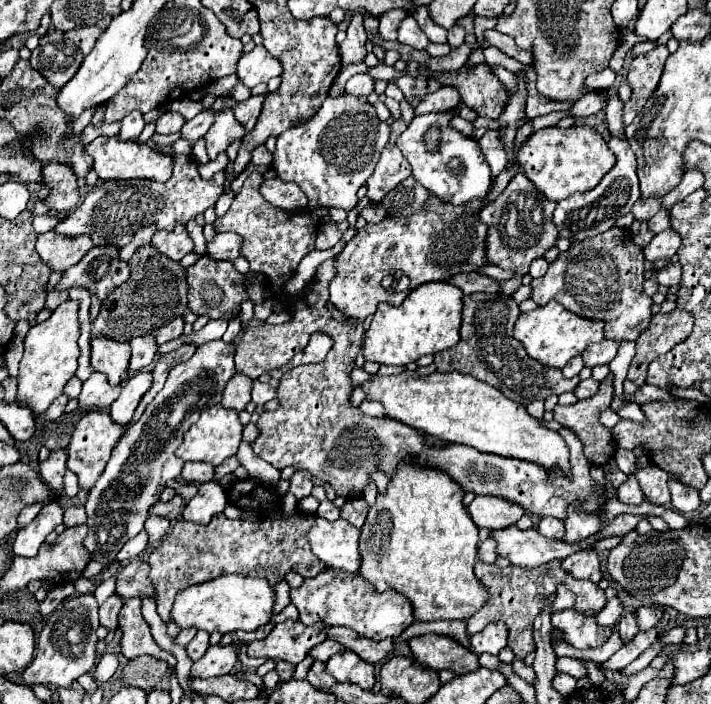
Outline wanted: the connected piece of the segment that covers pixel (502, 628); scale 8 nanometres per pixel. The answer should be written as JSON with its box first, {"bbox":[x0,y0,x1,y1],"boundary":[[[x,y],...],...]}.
{"bbox":[471,621,507,655],"boundary":[[[503,621],[487,625],[483,631],[471,635],[473,653],[491,653],[497,655],[507,645],[507,625]]]}

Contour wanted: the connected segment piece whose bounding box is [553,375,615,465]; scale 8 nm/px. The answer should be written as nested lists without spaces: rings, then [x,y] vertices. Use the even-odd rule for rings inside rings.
[[[613,375],[601,381],[601,389],[595,397],[579,401],[569,407],[555,405],[555,421],[563,427],[571,429],[585,447],[585,457],[593,465],[605,465],[609,457],[615,453],[615,441],[611,431],[599,423],[599,413],[611,405],[613,395]]]

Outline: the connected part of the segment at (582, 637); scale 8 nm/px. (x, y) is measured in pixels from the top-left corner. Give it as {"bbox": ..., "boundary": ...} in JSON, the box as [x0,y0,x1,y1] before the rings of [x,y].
{"bbox":[553,609,611,649],"boundary":[[[573,609],[555,611],[553,627],[559,629],[563,633],[563,639],[577,649],[601,647],[611,635],[611,627],[601,627],[593,617]]]}

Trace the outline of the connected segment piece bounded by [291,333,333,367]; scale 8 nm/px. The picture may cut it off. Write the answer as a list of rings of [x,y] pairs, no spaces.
[[[313,333],[309,339],[309,345],[291,359],[291,365],[297,367],[297,365],[305,365],[305,363],[319,363],[329,353],[331,345],[333,345],[333,339],[329,335]]]

